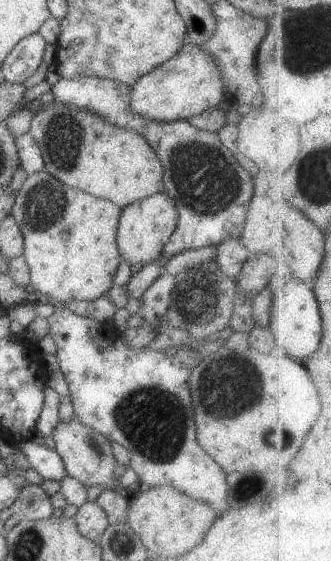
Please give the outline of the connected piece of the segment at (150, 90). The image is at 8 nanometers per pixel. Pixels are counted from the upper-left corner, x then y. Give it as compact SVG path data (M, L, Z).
M188 42L160 66L137 78L128 96L131 111L144 119L172 122L189 119L207 108L227 102L226 87L215 58L200 45Z

